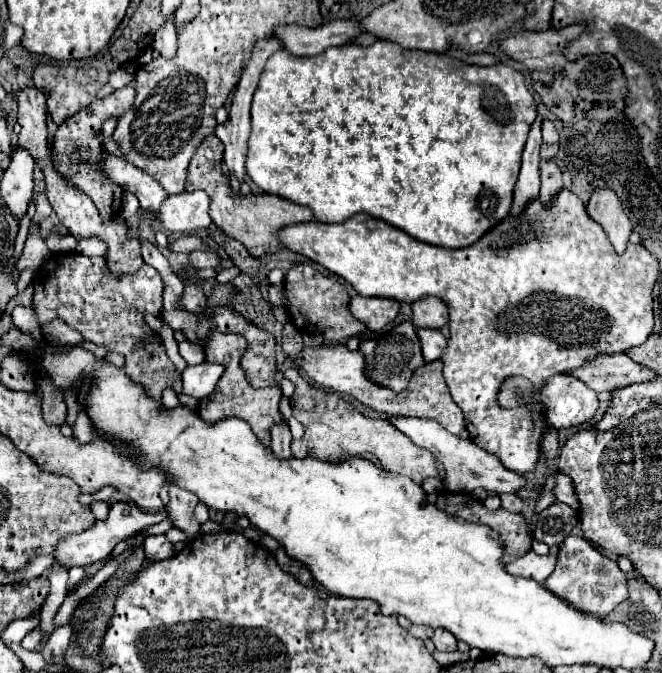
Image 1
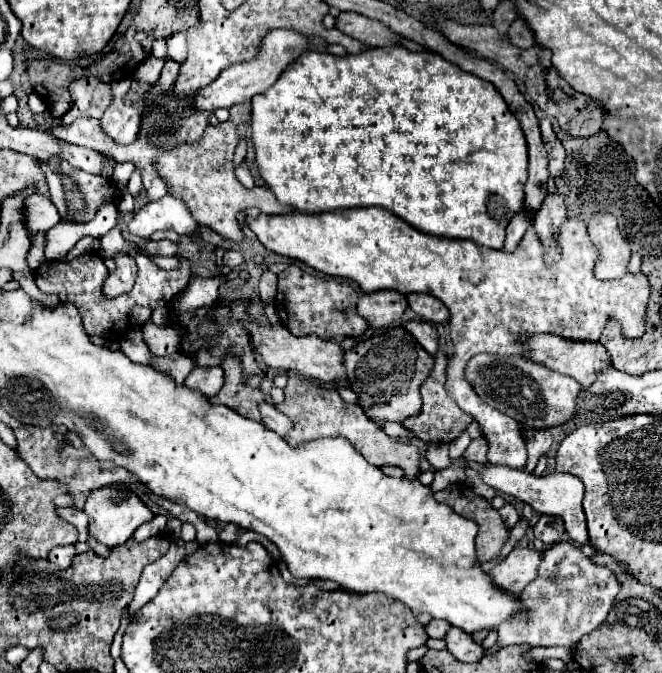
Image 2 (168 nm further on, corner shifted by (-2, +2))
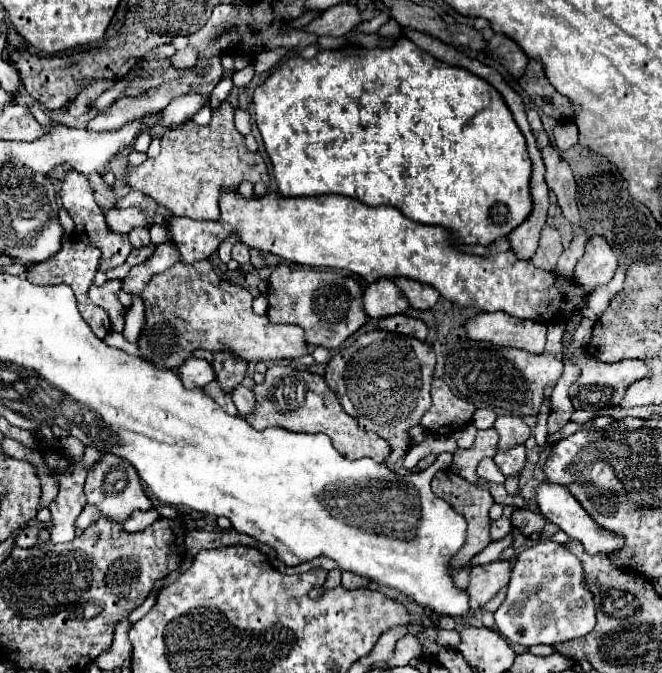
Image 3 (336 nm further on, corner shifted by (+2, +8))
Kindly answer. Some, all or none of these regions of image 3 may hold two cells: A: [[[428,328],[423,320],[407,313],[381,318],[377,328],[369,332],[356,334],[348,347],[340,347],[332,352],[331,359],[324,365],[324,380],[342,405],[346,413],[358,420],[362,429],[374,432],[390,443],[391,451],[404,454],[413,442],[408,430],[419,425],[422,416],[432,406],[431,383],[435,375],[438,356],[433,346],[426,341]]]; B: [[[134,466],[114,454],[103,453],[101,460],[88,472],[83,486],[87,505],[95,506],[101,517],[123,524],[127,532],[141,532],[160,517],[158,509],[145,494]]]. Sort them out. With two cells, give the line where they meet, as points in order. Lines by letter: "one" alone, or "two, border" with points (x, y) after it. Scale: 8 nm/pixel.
A: two, border (377, 328), (412, 335), (425, 341)
B: two, border (153, 507), (136, 510), (123, 525)

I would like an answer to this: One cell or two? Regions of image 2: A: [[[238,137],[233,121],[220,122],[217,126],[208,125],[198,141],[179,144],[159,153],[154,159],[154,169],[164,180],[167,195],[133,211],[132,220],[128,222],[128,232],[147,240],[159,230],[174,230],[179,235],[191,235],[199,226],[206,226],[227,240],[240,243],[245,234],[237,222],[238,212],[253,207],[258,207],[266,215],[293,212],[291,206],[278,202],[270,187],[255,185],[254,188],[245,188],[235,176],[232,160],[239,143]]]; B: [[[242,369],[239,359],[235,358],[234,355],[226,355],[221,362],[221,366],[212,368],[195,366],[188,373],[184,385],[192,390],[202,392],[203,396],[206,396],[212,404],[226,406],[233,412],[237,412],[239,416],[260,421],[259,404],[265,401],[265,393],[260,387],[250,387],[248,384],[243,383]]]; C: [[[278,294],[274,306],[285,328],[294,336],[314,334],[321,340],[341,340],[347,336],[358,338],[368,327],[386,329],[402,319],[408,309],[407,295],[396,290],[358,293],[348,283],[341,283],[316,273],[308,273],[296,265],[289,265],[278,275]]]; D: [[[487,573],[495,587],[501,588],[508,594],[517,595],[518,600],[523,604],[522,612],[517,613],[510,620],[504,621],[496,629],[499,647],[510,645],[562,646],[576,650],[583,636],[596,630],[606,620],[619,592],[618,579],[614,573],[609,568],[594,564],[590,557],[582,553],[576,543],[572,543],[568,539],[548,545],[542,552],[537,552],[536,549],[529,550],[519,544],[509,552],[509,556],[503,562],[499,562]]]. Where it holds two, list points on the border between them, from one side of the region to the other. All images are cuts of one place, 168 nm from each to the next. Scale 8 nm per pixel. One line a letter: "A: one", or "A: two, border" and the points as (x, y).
A: two, border (167, 195), (177, 197), (187, 207), (189, 214), (199, 225)
B: two, border (221, 366), (224, 374), (223, 383), (209, 399)
C: two, border (360, 294), (357, 299), (356, 310), (369, 325)
D: two, border (541, 552), (534, 579), (518, 596)

